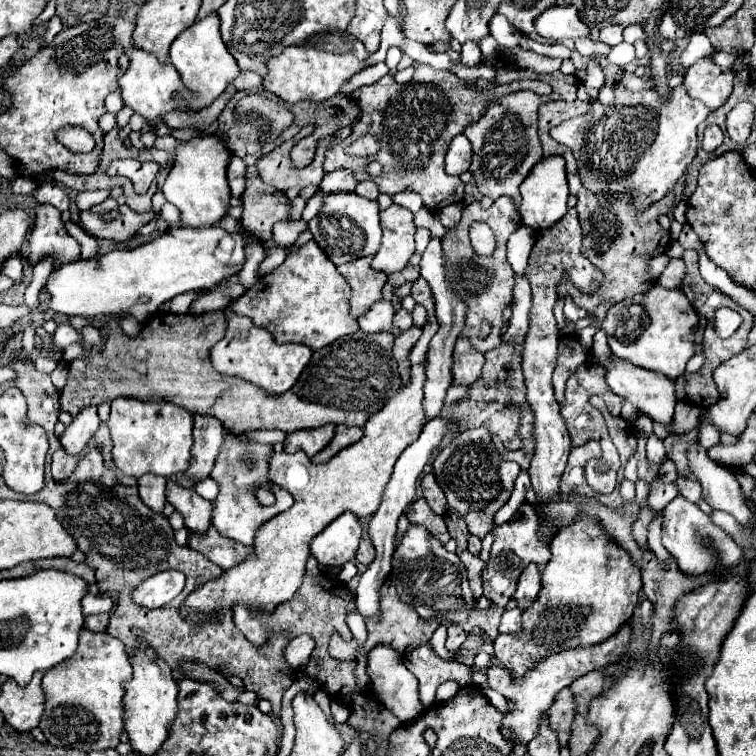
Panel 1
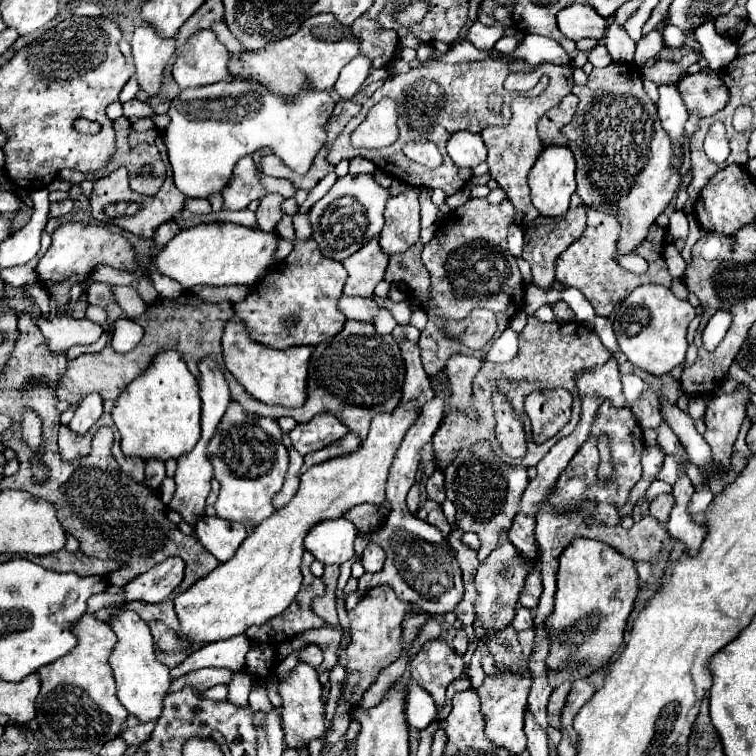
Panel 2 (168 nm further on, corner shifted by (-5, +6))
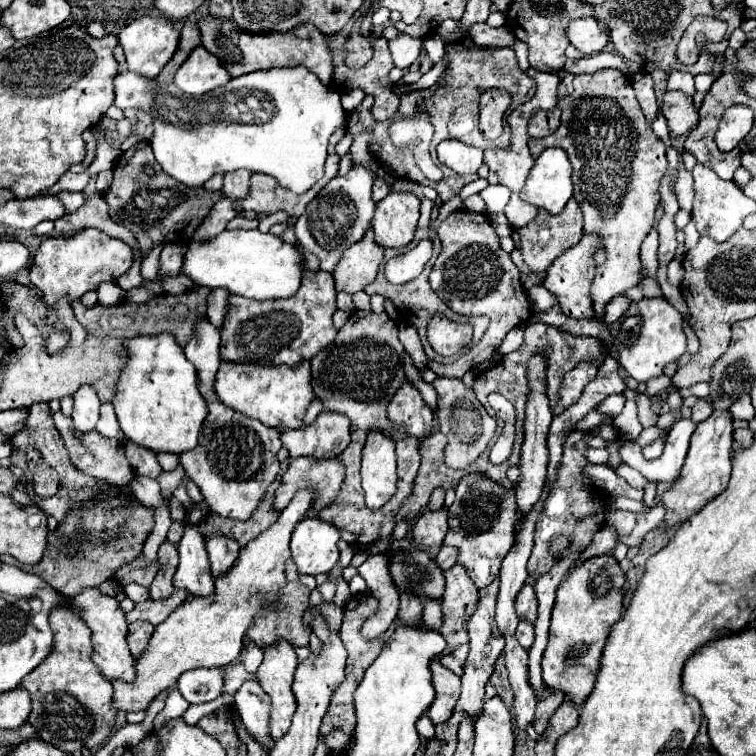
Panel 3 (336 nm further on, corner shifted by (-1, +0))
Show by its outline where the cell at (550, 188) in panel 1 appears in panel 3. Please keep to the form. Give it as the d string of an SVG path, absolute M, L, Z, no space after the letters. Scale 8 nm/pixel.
M545 149L537 159L521 191L523 201L545 209L553 215L561 213L573 195L571 163L563 149Z

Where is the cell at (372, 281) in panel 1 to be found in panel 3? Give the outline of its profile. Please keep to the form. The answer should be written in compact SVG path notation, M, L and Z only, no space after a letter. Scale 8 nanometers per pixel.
M367 229L363 239L343 251L339 265L335 265L335 289L351 295L363 291L365 285L369 285L377 275L377 269L383 261L383 251L385 249L375 243L373 231Z

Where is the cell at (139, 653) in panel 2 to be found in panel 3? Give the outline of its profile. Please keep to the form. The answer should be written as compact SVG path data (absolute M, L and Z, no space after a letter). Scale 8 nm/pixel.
M91 587L91 589L81 589L79 595L71 597L69 605L81 613L81 619L91 629L91 639L93 639L91 659L101 669L101 673L109 681L113 681L113 679L133 681L135 679L135 659L127 647L127 627L129 625L125 621L125 611L115 601L115 597L107 597L107 595L99 593L97 587Z

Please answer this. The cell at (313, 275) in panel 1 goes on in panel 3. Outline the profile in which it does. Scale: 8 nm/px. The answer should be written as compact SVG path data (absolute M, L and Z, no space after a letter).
M305 269L299 291L289 299L253 301L231 295L227 299L229 311L221 329L221 359L231 363L287 367L297 367L301 361L309 361L337 335L337 329L331 321L337 309L335 295L337 291L331 273L311 273L309 269Z

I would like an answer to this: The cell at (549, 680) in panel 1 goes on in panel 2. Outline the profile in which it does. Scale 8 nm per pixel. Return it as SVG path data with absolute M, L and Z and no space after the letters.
M503 669L495 675L487 675L483 685L477 689L479 697L481 697L481 711L485 715L485 733L487 737L499 745L509 749L513 755L519 755L525 749L525 735L523 735L523 719L525 719L525 707L527 707L527 695L531 689L531 675L521 675L521 673L513 673L509 669Z

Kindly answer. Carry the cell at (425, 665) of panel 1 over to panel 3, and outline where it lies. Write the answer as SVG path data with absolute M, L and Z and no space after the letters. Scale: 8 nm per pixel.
M437 661L431 663L431 673L433 673L433 685L435 685L437 697L427 711L427 717L435 725L439 725L439 723L447 721L447 717L451 717L451 713L453 713L455 701L459 699L459 693L461 693L461 679Z

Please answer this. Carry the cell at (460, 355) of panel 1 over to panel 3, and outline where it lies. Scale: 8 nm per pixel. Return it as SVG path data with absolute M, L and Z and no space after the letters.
M437 377L433 381L433 387L437 391L437 409L435 415L439 419L439 431L447 437L445 447L445 465L451 469L465 469L471 465L487 447L495 433L495 419L487 415L485 407L477 401L475 393L465 389L461 379L449 379L449 377Z

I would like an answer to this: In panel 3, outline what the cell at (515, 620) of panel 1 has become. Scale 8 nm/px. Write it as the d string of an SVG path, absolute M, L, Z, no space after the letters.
M519 621L519 627L517 627L517 633L515 633L519 645L523 645L523 649L529 649L533 645L533 639L535 639L535 631L533 631L533 625L527 623L527 621Z

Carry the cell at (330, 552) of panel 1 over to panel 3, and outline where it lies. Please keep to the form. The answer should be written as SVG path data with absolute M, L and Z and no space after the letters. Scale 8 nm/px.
M317 517L297 523L291 537L291 555L299 573L327 573L339 561L339 529Z

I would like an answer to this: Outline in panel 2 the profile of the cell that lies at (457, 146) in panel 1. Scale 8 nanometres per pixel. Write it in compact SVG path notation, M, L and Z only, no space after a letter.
M455 133L447 141L447 153L457 167L475 167L485 161L487 149L479 133Z

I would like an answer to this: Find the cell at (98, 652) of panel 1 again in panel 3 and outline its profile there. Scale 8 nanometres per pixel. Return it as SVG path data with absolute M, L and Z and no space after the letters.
M57 607L51 609L49 623L55 645L47 661L43 661L39 669L33 669L21 683L33 703L29 723L35 727L39 739L65 753L81 751L81 747L95 749L111 735L111 725L117 715L111 707L113 685L91 661L91 631L83 625L79 615L69 607Z

